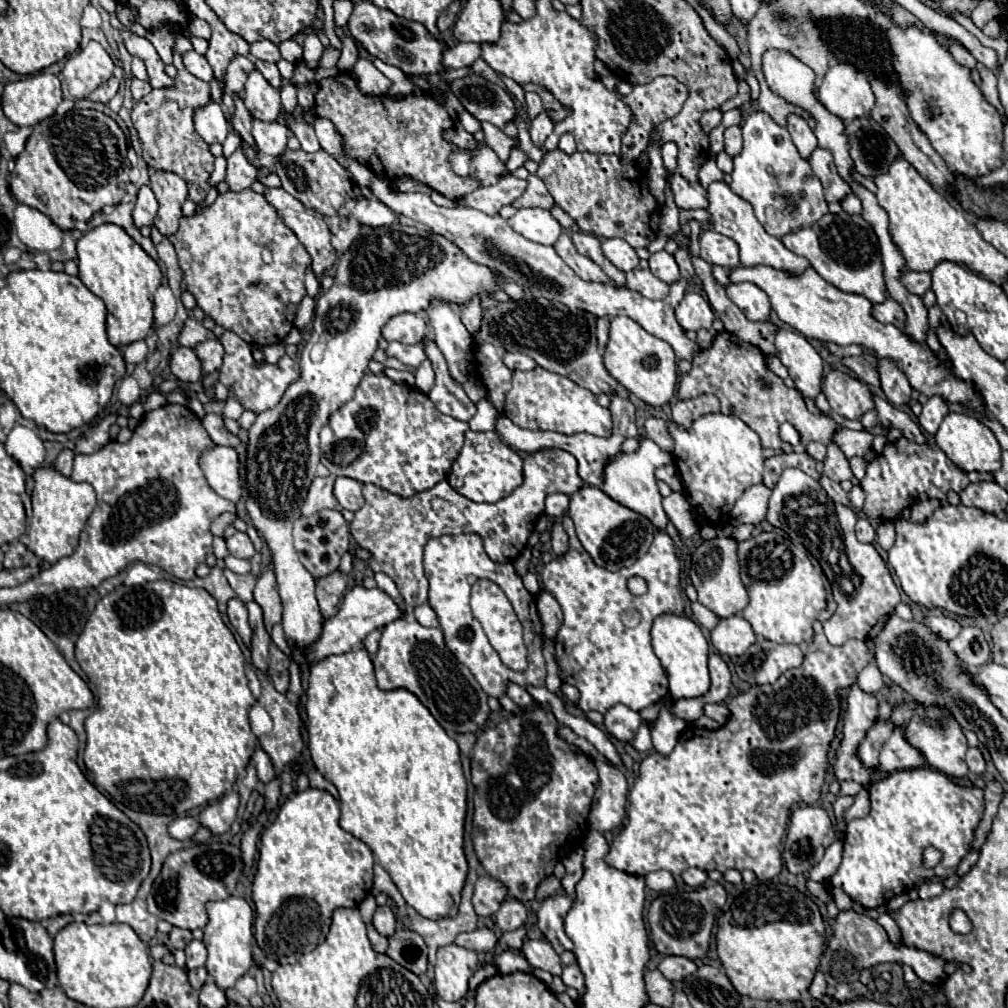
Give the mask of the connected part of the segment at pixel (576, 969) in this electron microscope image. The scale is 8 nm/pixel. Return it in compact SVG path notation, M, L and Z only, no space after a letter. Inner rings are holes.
M570 964L570 966L566 966L566 968L564 968L562 978L564 984L575 988L578 992L580 992L580 994L585 992L584 976L578 964Z

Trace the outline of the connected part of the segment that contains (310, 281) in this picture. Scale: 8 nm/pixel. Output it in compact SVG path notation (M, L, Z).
M310 266L306 270L306 290L308 290L308 296L312 296L312 298L316 298L318 292L320 292L320 284L318 284L318 280L316 280L316 276L314 276Z

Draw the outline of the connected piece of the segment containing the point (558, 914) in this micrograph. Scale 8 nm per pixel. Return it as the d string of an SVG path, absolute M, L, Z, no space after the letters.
M554 894L552 898L546 898L538 910L538 928L558 954L564 950L574 950L572 940L564 932L564 916L572 904L574 900L568 894Z

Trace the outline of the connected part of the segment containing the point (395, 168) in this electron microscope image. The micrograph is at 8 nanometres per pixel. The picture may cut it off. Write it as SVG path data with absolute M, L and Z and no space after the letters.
M342 72L318 84L316 112L318 116L334 122L336 130L342 134L346 152L380 178L390 180L398 176L412 176L450 200L460 200L460 196L466 196L478 188L470 182L470 178L454 176L448 164L448 154L456 146L446 142L442 132L452 128L458 112L462 112L462 106L458 106L454 94L448 96L448 104L438 104L432 94L400 100L390 96L374 98L360 94L354 78Z

